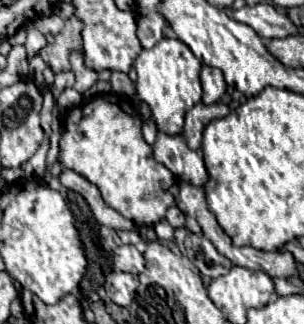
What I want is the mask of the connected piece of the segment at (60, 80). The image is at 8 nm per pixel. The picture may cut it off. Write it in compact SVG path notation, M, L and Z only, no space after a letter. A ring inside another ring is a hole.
M73 70L59 72L59 74L55 76L55 98L57 98L57 94L59 94L63 88L73 86L73 82L75 82L75 74L73 74Z

